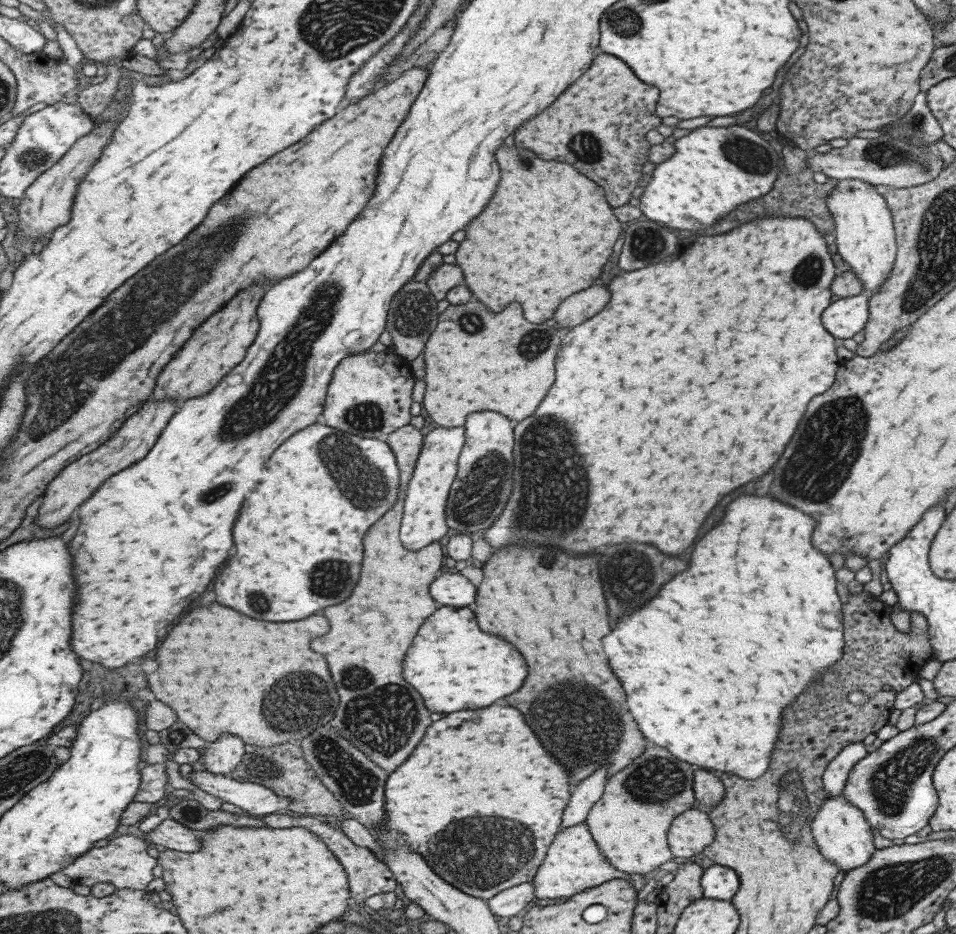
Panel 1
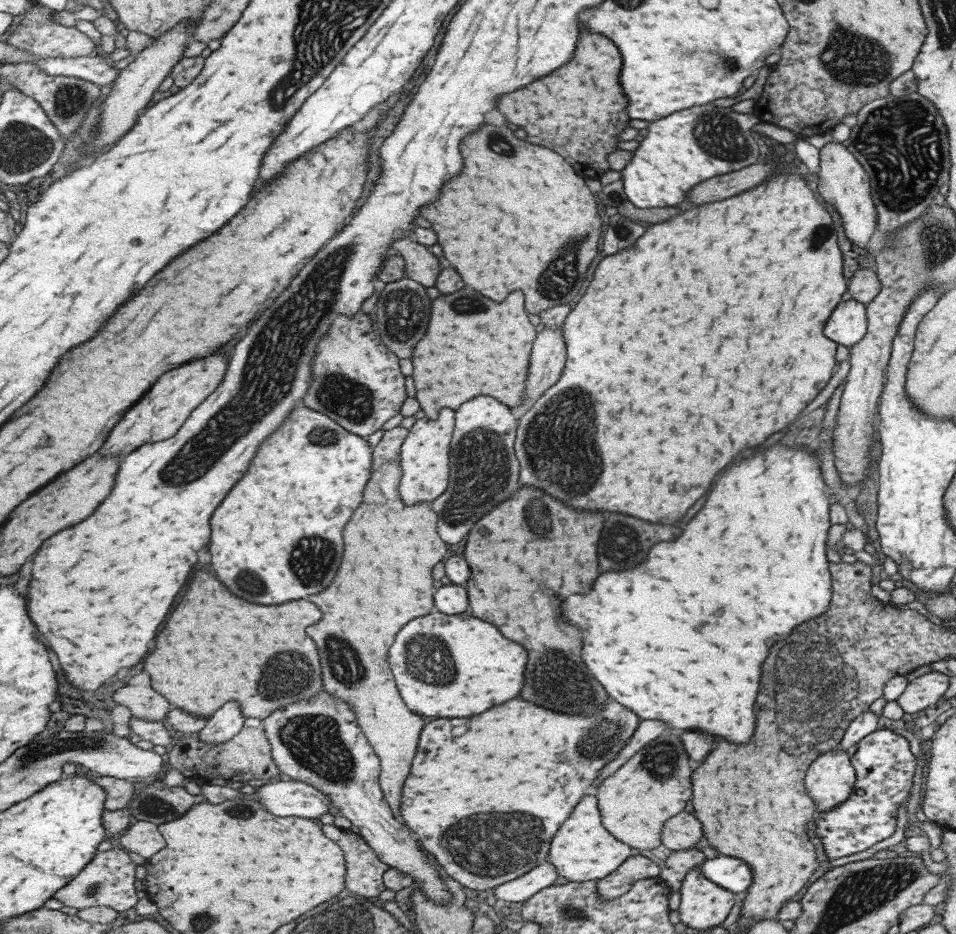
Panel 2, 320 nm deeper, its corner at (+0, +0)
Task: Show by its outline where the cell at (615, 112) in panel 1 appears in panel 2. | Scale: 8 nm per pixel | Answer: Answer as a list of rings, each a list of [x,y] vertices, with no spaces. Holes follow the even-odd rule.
[[[580,21],[579,27],[581,27],[581,30],[577,37],[577,46],[575,46],[577,50],[575,50],[573,58],[567,62],[567,66],[561,66],[561,70],[553,70],[553,74],[541,78],[541,82],[533,82],[533,86],[525,86],[525,90],[515,90],[513,94],[505,94],[505,98],[501,98],[501,102],[499,102],[501,106],[497,106],[497,110],[499,110],[499,112],[507,118],[507,122],[511,122],[511,124],[523,124],[523,122],[525,122],[525,125],[521,125],[519,128],[526,133],[527,142],[530,144],[537,144],[537,146],[543,146],[543,148],[551,148],[553,152],[557,152],[559,156],[563,156],[567,162],[574,166],[574,170],[578,175],[599,180],[602,174],[610,170],[605,157],[616,149],[615,142],[618,140],[615,136],[623,129],[629,128],[629,119],[631,118],[629,118],[628,114],[624,111],[623,106],[626,107],[626,98],[621,94],[621,87],[617,84],[617,76],[619,76],[619,68],[621,68],[621,60],[619,60],[617,48],[615,48],[607,38],[601,38],[601,34],[591,34],[589,30],[585,30]]]

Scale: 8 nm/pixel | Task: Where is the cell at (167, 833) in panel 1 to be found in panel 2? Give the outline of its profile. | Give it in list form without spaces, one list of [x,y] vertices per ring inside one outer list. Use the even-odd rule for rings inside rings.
[[[137,821],[120,837],[118,844],[123,849],[135,852],[146,860],[160,852],[167,846],[164,834],[161,834],[160,825],[153,822]]]

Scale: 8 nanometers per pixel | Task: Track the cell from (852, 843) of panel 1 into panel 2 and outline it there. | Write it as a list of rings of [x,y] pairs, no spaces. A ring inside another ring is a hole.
[[[841,746],[829,749],[817,756],[814,761],[810,762],[804,774],[805,792],[810,796],[810,800],[817,805],[819,812],[833,810],[835,805],[843,802],[852,792],[854,782],[854,768],[851,766],[850,757],[841,749]]]

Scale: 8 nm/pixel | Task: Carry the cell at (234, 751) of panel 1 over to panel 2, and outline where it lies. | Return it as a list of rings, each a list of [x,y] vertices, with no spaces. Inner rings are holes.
[[[229,702],[229,706],[223,705],[212,714],[200,735],[209,744],[221,745],[241,732],[245,726],[245,718],[239,702]]]

